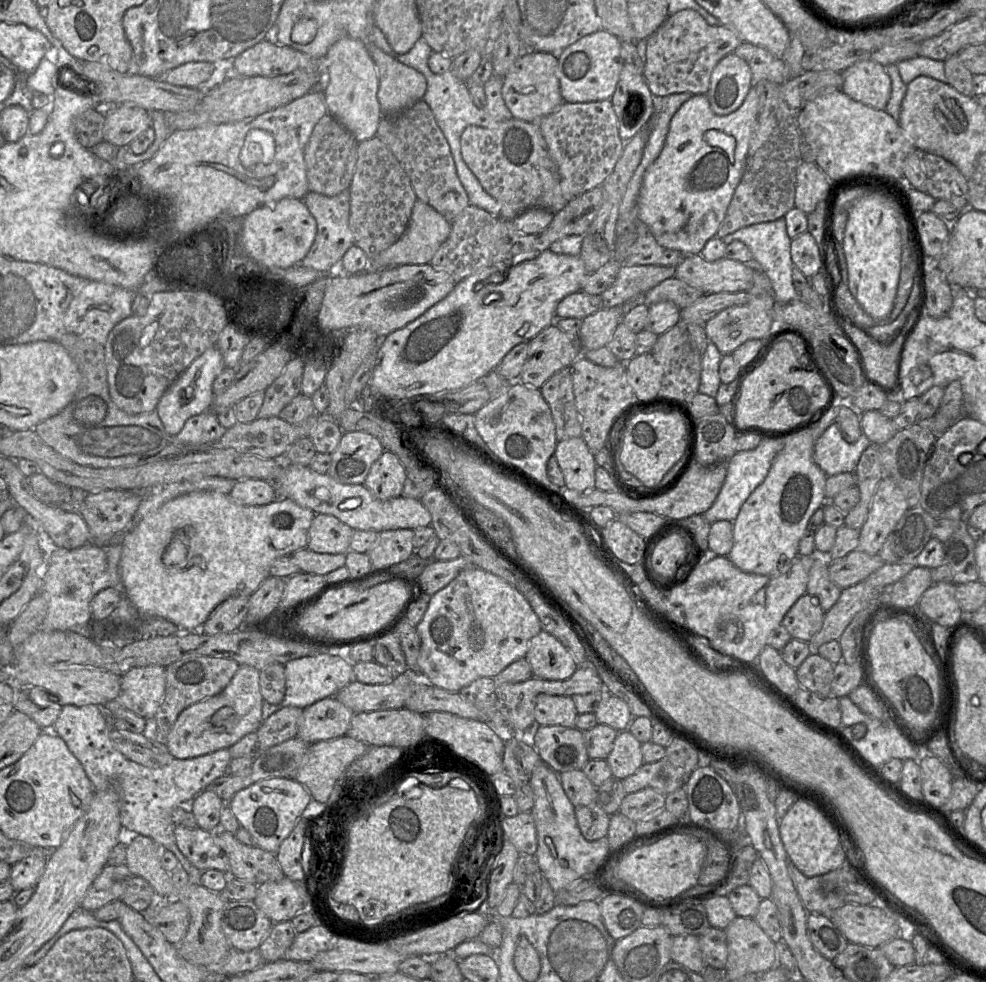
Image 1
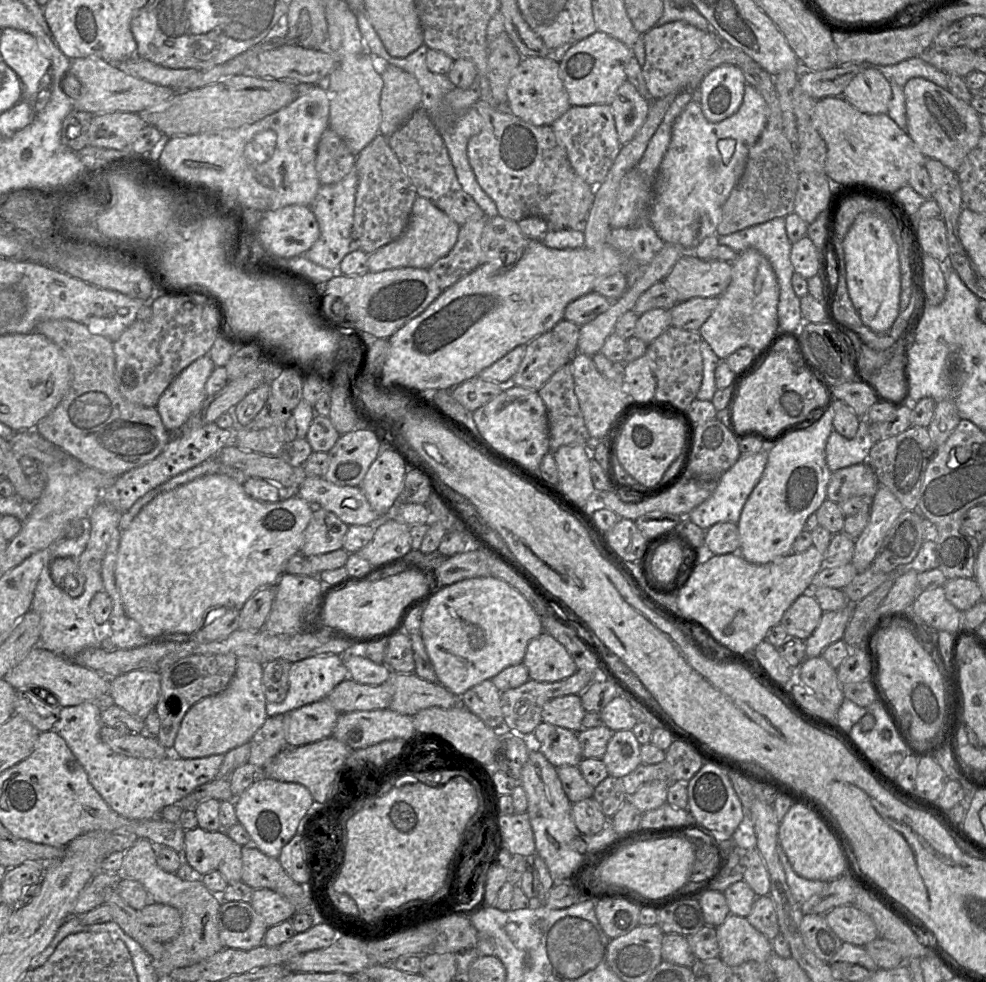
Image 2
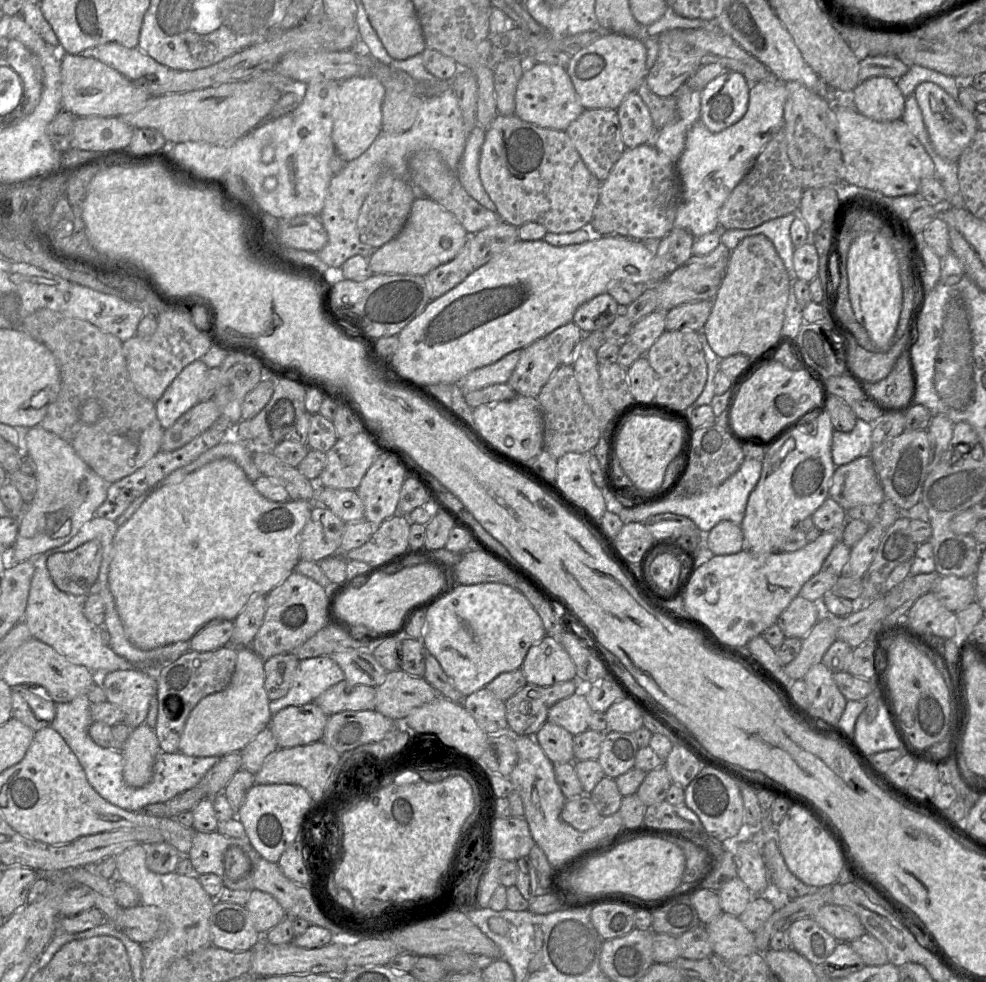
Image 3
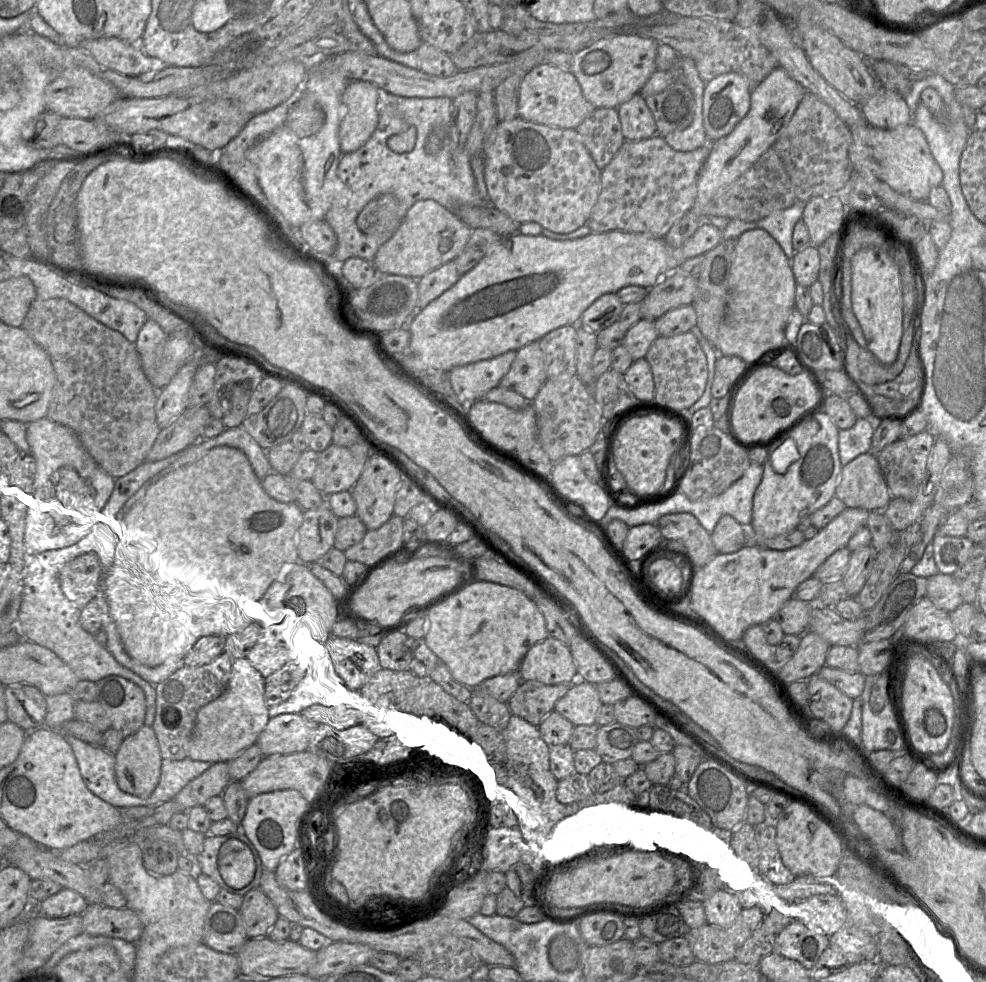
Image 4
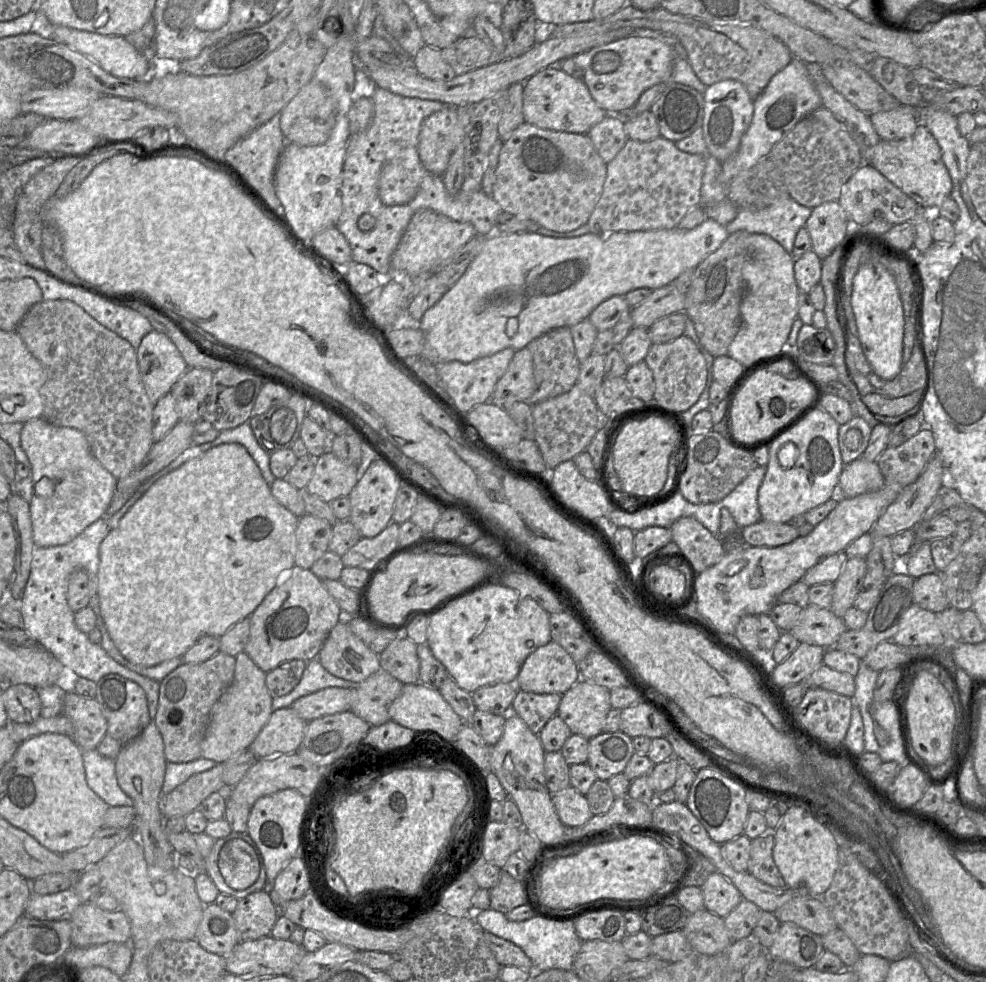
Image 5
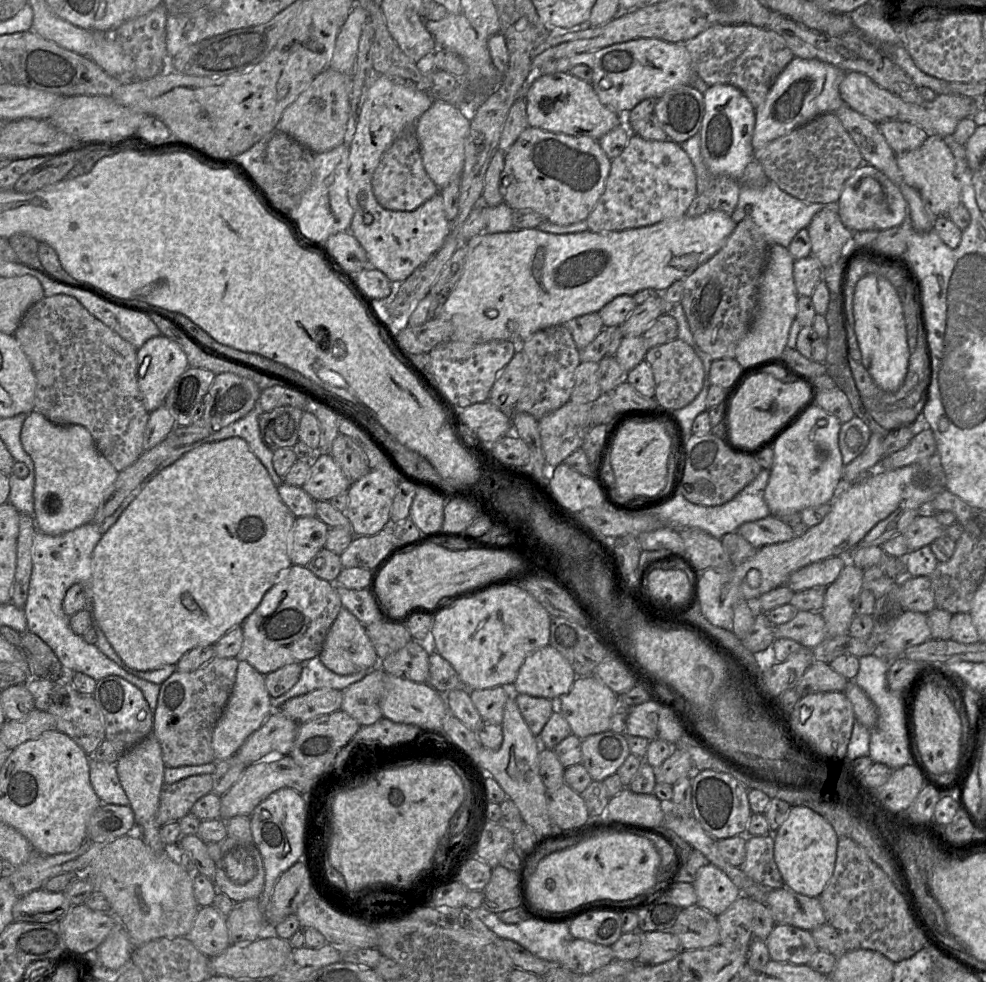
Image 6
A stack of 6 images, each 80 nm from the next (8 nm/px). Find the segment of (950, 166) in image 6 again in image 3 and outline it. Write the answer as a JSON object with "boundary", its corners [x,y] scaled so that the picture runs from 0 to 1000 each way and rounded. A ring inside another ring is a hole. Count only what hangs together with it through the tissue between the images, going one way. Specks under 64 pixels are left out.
{"boundary":[[[864,94],[843,95],[840,102],[848,119],[857,186],[912,201],[930,198],[936,182],[949,180],[945,161],[915,121],[890,124],[875,118],[864,107]]]}

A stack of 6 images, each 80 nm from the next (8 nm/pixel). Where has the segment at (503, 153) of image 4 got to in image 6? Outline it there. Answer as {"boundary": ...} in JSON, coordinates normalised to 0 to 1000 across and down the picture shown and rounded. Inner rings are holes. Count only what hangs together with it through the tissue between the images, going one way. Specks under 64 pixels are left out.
{"boundary":[[[535,128],[512,157],[508,177],[511,207],[520,214],[537,213],[548,217],[555,225],[578,229],[595,223],[614,193],[620,163],[608,145],[597,138],[579,138]]]}

